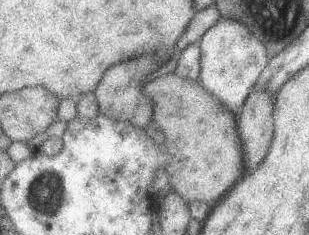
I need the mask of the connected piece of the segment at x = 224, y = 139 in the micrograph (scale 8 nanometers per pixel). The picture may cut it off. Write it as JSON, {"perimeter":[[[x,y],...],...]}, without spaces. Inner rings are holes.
{"perimeter":[[[177,70],[174,73],[160,75],[150,81],[145,89],[155,100],[154,121],[160,124],[160,128],[166,132],[168,146],[176,150],[176,156],[184,156],[180,162],[176,162],[176,166],[172,166],[172,170],[168,168],[172,176],[173,187],[190,203],[207,202],[215,208],[246,174],[247,156],[237,113],[211,90],[207,90],[200,79],[186,78]]]}

